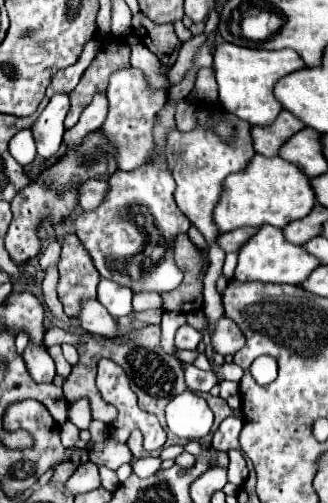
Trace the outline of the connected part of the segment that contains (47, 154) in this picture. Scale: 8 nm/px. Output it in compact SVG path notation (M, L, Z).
M54 94L44 112L38 116L36 124L32 126L38 156L46 162L58 156L64 134L64 118L68 110L70 110L68 94Z

